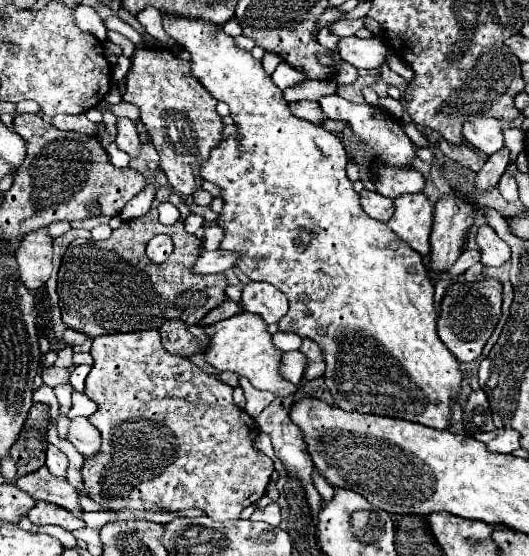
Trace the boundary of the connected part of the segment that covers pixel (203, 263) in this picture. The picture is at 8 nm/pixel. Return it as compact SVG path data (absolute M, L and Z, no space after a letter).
M203 252L203 256L199 256L199 260L195 262L193 270L199 274L217 274L217 272L225 272L229 268L233 268L239 262L239 254L235 252Z

